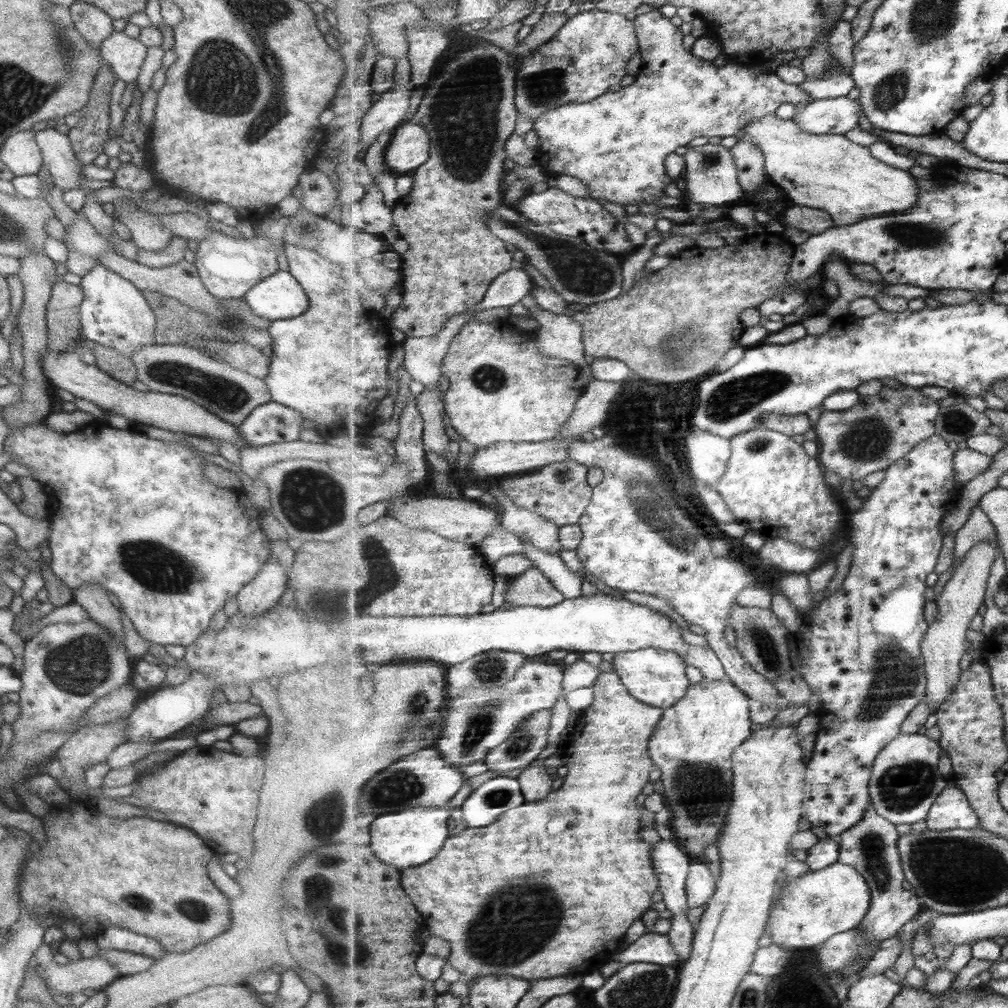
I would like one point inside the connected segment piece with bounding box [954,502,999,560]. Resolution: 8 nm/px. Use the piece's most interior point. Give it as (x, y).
(980, 527)

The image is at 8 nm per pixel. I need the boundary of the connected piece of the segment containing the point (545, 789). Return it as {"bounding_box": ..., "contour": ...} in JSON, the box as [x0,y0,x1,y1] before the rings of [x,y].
{"bounding_box":[519,763,554,802],"contour":[[[544,763],[534,764],[519,776],[525,797],[529,802],[544,800],[554,790],[554,775]]]}

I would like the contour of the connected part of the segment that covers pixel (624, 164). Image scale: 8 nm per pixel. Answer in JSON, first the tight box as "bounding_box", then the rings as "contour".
{"bounding_box":[534,9,812,205],"contour":[[[653,9],[649,13],[644,13],[636,18],[637,33],[640,35],[640,48],[642,59],[645,63],[645,69],[637,76],[636,82],[632,83],[629,87],[621,88],[616,92],[609,92],[596,98],[592,102],[569,102],[564,106],[556,107],[544,113],[534,124],[534,130],[537,132],[540,140],[541,147],[538,155],[538,168],[542,170],[544,175],[571,175],[575,178],[584,180],[588,187],[590,187],[592,197],[597,200],[606,200],[606,202],[616,202],[616,204],[637,205],[639,204],[658,204],[660,198],[666,196],[664,188],[670,183],[676,182],[668,175],[668,156],[674,154],[678,148],[688,146],[695,138],[700,136],[707,136],[709,138],[716,138],[720,136],[721,139],[726,136],[741,137],[744,134],[746,127],[756,119],[766,116],[767,114],[776,113],[777,110],[784,103],[793,102],[795,105],[809,101],[812,99],[799,85],[793,85],[786,82],[777,72],[770,73],[756,73],[750,69],[750,65],[741,63],[740,61],[730,60],[728,64],[718,67],[712,61],[704,60],[694,56],[692,51],[686,48],[685,34],[682,27],[676,26],[668,16],[664,16],[660,10]]]}

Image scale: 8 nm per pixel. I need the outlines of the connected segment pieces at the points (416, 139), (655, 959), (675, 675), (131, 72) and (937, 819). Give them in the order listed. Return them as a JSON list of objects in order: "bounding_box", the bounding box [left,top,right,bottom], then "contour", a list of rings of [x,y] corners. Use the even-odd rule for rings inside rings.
[{"bounding_box":[381,122,432,175],"contour":[[[404,122],[398,130],[394,131],[391,141],[382,145],[381,153],[386,157],[391,175],[413,175],[430,161],[432,155],[432,136],[424,125],[420,123]]]},{"bounding_box":[614,931,679,966],"contour":[[[651,931],[627,949],[619,950],[615,954],[614,960],[624,965],[635,962],[650,962],[662,966],[672,966],[678,964],[679,954],[674,950],[670,935]]]},{"bounding_box":[614,648,693,709],"contour":[[[648,648],[634,652],[618,652],[614,660],[616,671],[636,699],[649,705],[669,709],[686,698],[693,686],[688,678],[688,664],[676,652],[662,648]]]},{"bounding_box":[100,31,147,82],"contour":[[[114,31],[101,42],[100,56],[118,79],[130,82],[140,74],[147,46],[124,32]]]},{"bounding_box":[926,785,983,830],"contour":[[[950,785],[940,795],[926,821],[932,830],[972,830],[983,827],[982,819],[968,795],[958,785]]]}]

